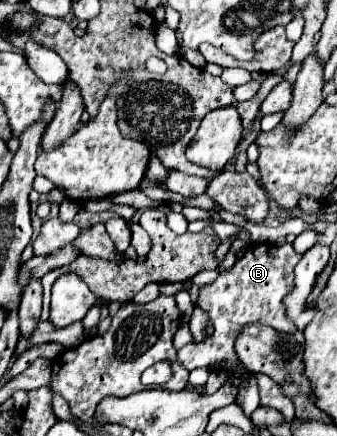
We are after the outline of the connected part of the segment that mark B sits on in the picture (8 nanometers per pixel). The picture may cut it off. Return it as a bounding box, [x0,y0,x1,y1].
[177,243,301,371]

